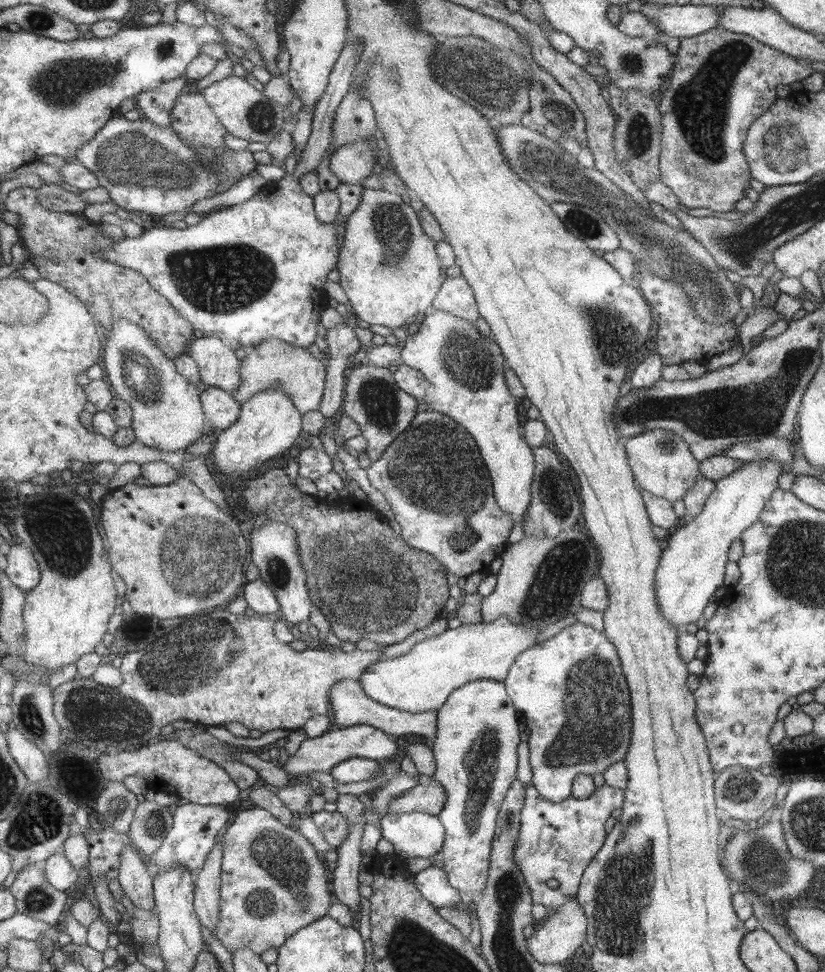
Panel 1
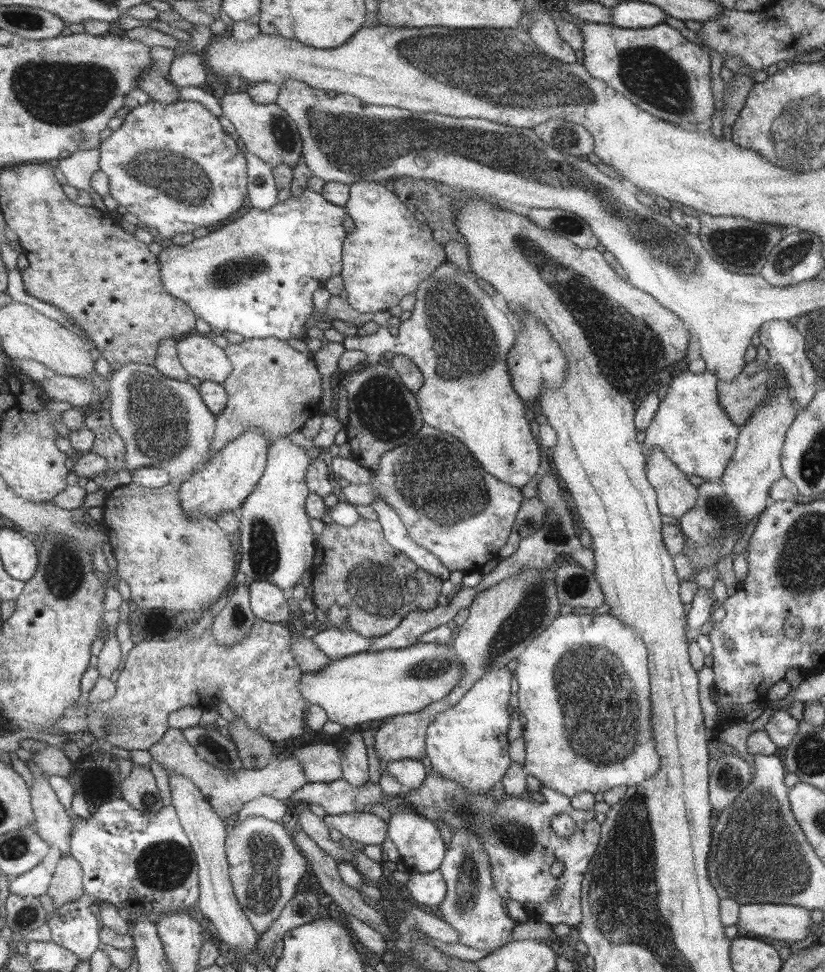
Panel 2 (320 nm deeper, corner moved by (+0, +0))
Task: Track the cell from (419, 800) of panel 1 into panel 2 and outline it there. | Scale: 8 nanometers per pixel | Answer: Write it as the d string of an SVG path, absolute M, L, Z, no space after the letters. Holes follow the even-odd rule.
M355 812L341 815L326 815L324 821L329 828L335 828L343 837L367 846L380 846L389 835L388 825L375 814Z

